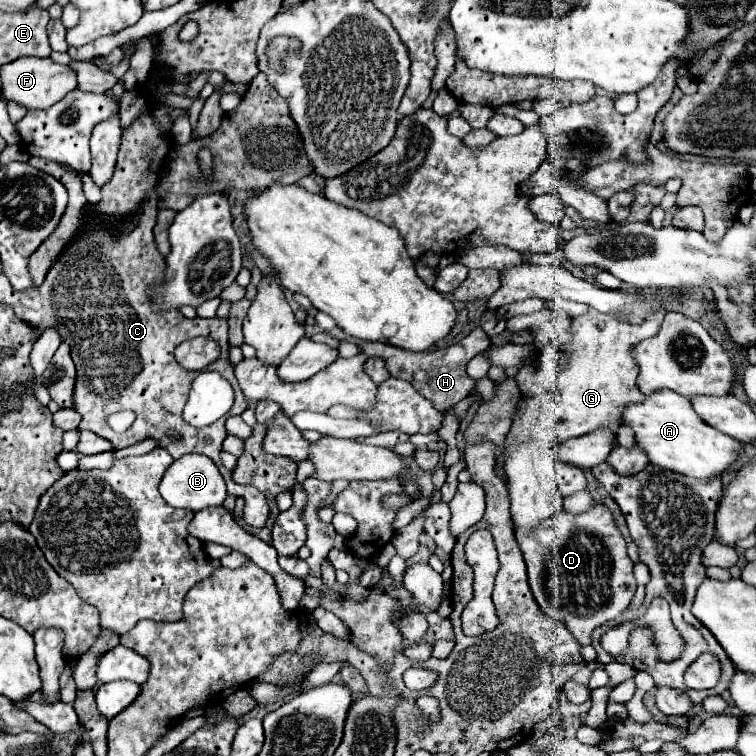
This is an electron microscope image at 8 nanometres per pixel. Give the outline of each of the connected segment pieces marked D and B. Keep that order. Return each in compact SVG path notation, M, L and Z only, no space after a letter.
M597 503L593 509L581 515L573 515L567 511L555 513L549 521L545 521L545 525L533 529L533 533L515 531L515 537L523 551L527 563L527 575L531 577L529 579L531 591L541 611L557 621L561 619L581 645L591 645L591 633L599 625L615 619L629 607L637 589L633 577L633 563L627 557L625 539L617 531L611 511L603 503Z
M197 453L183 455L171 463L171 467L163 475L159 493L171 507L183 507L183 509L191 509L191 511L201 511L211 505L217 507L227 497L225 481L217 469L217 465L209 457L197 455Z

